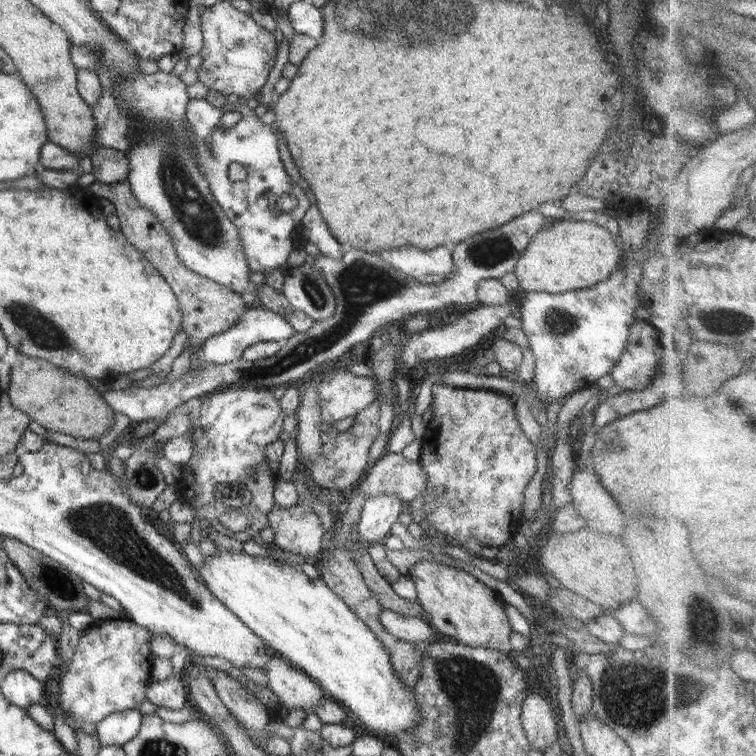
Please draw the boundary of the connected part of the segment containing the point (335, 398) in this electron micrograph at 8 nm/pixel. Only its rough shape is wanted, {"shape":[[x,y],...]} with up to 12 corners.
{"shape":[[346,368],[317,386],[331,425],[370,406],[374,377]]}

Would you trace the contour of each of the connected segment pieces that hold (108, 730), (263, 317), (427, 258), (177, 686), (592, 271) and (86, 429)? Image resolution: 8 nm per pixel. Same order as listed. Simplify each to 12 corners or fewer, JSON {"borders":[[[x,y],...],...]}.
{"borders":[[[138,709],[109,714],[96,725],[101,746],[123,746],[138,734]],[[254,305],[232,328],[210,337],[192,366],[228,364],[262,341],[281,344],[295,330]],[[455,244],[376,252],[421,283],[440,284],[452,272]],[[183,676],[151,681],[146,697],[156,707],[189,706]],[[555,220],[513,273],[527,292],[590,288],[621,266],[608,229]],[[14,356],[14,408],[46,430],[99,439],[114,411],[88,383]]]}

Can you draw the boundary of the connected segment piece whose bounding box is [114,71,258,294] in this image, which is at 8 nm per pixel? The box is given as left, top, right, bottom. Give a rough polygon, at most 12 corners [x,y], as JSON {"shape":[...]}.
{"shape":[[181,76],[122,80],[138,203],[186,268],[255,294],[238,229],[188,148]]}

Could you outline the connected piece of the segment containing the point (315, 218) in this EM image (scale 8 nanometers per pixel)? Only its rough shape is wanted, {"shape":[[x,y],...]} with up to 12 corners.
{"shape":[[313,203],[302,218],[303,238],[340,259],[346,247],[332,236]]}

